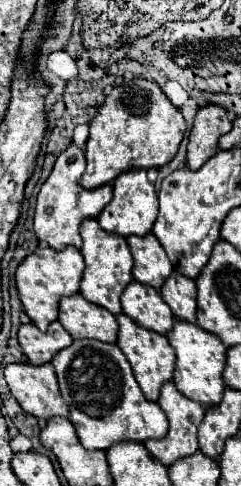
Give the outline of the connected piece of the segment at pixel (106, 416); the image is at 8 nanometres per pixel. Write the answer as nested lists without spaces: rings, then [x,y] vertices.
[[[74,339],[72,345],[68,345],[66,349],[58,351],[54,355],[52,365],[56,369],[62,399],[70,409],[68,419],[74,425],[76,435],[78,435],[80,443],[86,449],[102,449],[102,451],[106,451],[110,445],[114,445],[118,441],[130,439],[130,441],[142,443],[146,439],[160,439],[160,437],[164,437],[168,433],[168,421],[166,421],[164,411],[158,407],[158,403],[148,401],[144,397],[140,385],[136,383],[136,379],[132,375],[130,363],[122,355],[118,345],[96,341],[96,339]]]

